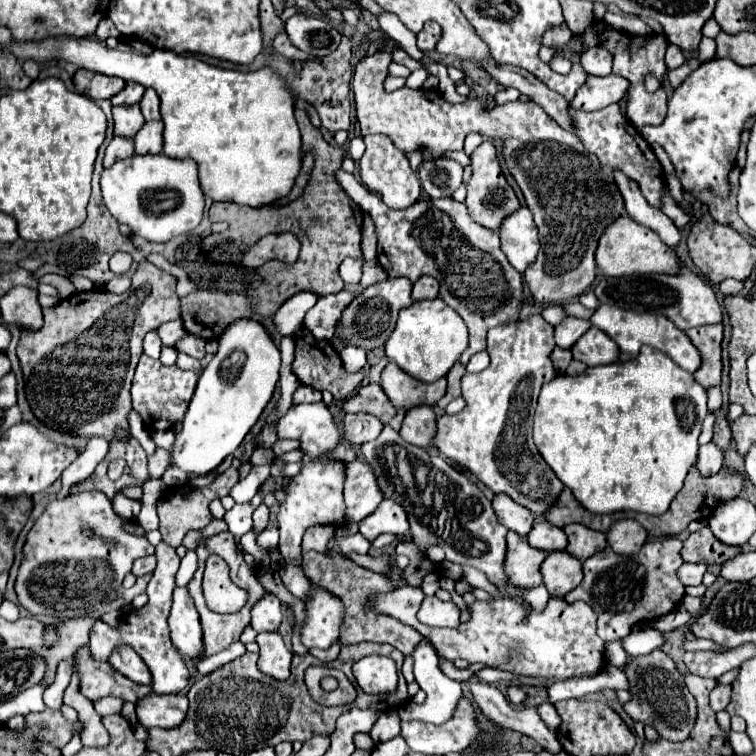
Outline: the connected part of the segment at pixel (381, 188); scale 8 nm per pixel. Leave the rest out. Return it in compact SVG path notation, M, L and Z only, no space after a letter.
M367 135L363 137L363 141L367 145L367 151L359 161L359 175L365 187L379 193L383 203L391 209L407 209L409 205L413 205L419 199L421 185L419 185L419 177L409 167L407 155L399 151L385 135Z

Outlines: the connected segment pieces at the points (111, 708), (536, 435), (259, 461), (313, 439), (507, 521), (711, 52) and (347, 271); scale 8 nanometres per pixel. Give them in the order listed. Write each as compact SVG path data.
M103 697L103 699L97 701L97 713L99 713L101 717L111 715L111 713L119 713L119 711L121 711L121 705L123 705L121 699L113 699L113 701L111 701L111 697Z
M643 345L631 361L589 367L577 377L561 373L543 385L535 411L533 439L547 465L589 513L639 511L663 515L681 491L687 471L697 461L697 437L707 413L707 391L695 383L693 375L663 351Z
M255 447L255 451L251 453L251 465L265 465L269 459L273 459L271 457L273 453L269 451L269 449L265 449L265 447Z
M319 403L311 405L293 405L285 417L277 423L277 435L285 439L297 439L303 451L303 467L295 477L289 477L289 485L285 489L285 499L279 503L277 525L281 531L279 553L283 555L287 565L301 565L301 537L313 525L331 525L345 527L345 501L343 501L343 485L345 485L345 463L341 459L323 459L323 455L331 453L335 447L343 443L341 431L331 415L331 411Z
M499 493L493 499L493 509L497 519L511 531L519 533L519 535L527 535L535 523L535 515L531 515L531 511L527 511L525 507L519 507L509 495Z
M703 37L697 51L699 51L699 59L701 59L701 61L709 61L711 57L715 57L715 41Z
M345 259L339 267L339 273L341 273L341 279L345 281L345 285L359 283L359 279L361 279L361 261Z

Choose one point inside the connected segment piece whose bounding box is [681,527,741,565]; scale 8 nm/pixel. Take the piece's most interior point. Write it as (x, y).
(701, 547)

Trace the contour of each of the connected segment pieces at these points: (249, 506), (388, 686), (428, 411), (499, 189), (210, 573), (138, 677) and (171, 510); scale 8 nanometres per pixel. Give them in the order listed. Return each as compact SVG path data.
M264 484L249 503L245 503L245 505L235 505L231 511L225 513L225 521L231 521L231 533L233 533L237 539L251 529L251 525L253 525L251 515L253 515L253 511L263 503L263 494L274 493L274 489Z
M363 657L353 665L353 675L365 693L391 693L397 687L397 667L391 657Z
M419 405L407 411L403 425L401 425L401 437L419 447L429 447L435 437L435 411L431 405Z
M483 141L471 155L471 169L473 169L473 177L467 185L467 207L473 215L473 219L477 223L483 223L489 229L497 229L499 223L515 209L519 209L519 199L515 195L515 191L509 187L503 171L501 171L501 163L497 157L497 149L491 141Z
M211 555L207 559L203 575L203 593L207 607L215 613L235 613L247 603L247 591L231 583L229 567L217 555Z
M129 645L115 647L109 657L109 663L121 675L127 675L131 681L141 683L141 685L151 685L151 671L145 665L145 661L135 653L133 647L129 647Z
M227 469L225 473L221 473L209 487L203 487L203 489L189 489L189 487L181 487L179 491L169 491L167 499L165 501L159 501L157 503L157 515L161 519L161 535L163 535L163 541L171 547L179 547L185 533L191 531L191 529L203 529L209 525L211 521L211 513L209 513L209 503L213 499L221 499L225 495L229 495L231 487L237 483L237 471L235 469Z

